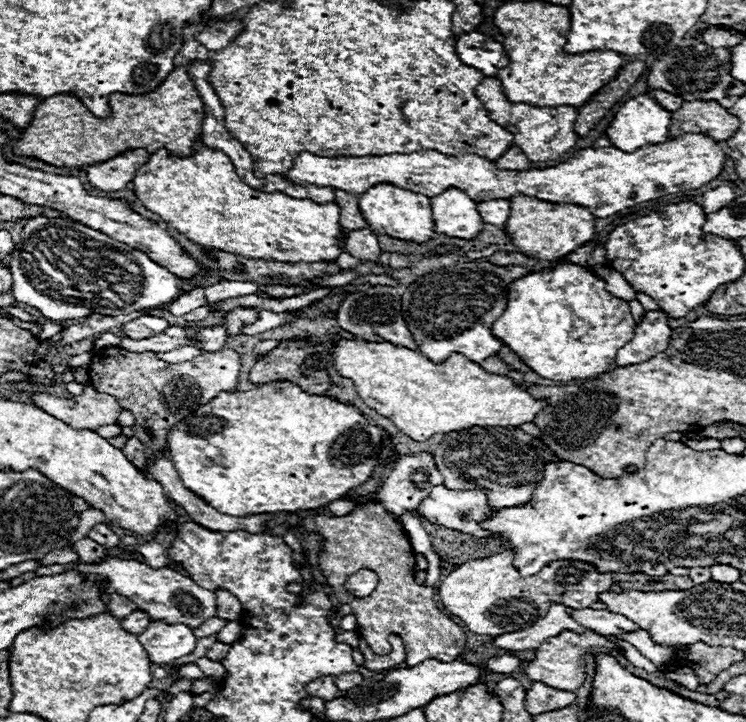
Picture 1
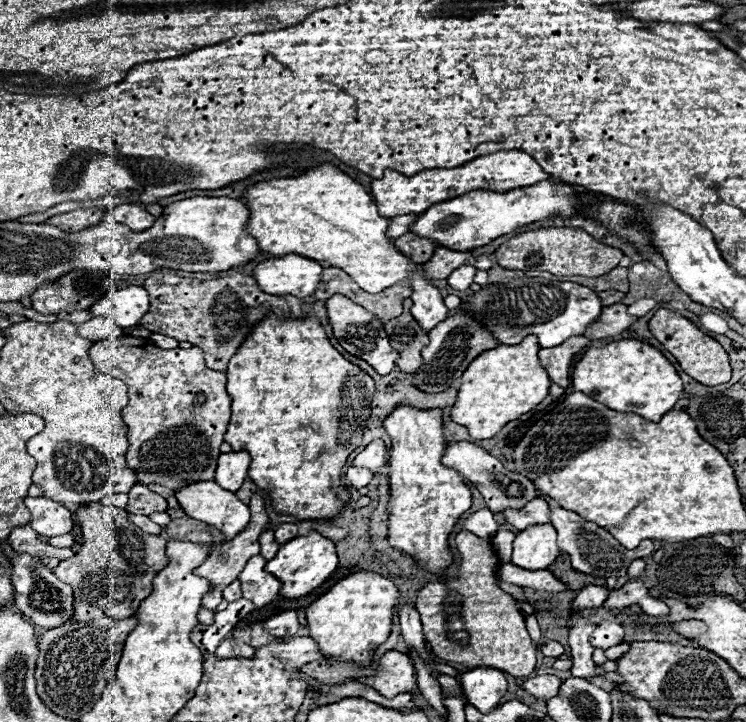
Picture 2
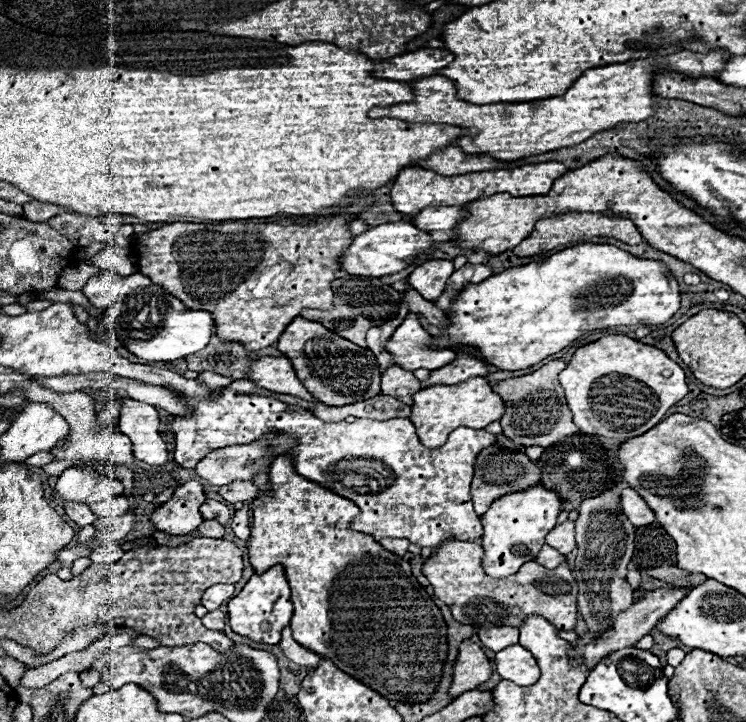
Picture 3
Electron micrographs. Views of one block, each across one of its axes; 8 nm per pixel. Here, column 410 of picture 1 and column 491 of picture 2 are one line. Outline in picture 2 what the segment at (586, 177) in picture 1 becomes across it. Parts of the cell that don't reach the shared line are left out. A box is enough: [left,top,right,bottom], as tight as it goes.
[372,150,550,218]

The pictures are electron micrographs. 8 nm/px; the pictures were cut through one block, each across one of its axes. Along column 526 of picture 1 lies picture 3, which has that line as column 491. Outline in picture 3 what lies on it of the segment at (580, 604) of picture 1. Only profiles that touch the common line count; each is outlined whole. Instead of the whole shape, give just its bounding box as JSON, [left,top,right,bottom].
[424,542,578,630]

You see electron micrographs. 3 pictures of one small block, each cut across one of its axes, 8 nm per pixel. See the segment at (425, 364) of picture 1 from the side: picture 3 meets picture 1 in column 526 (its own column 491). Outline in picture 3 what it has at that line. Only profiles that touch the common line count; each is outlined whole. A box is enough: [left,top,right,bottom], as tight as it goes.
[410,378,504,448]

